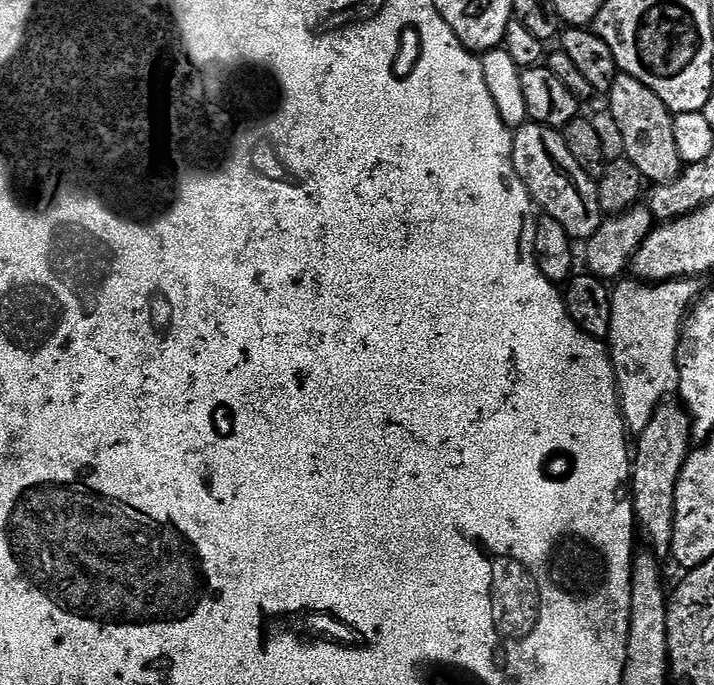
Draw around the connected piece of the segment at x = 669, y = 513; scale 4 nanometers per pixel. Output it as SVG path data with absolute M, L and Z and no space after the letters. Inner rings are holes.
M665 402L656 409L656 413L650 418L646 430L638 434L634 444L634 463L630 473L630 499L636 513L636 523L639 531L648 535L648 540L657 553L667 553L672 547L674 538L674 522L676 521L676 483L680 477L680 471L685 460L688 459L690 449L694 444L692 434L692 417L688 415L683 403Z

